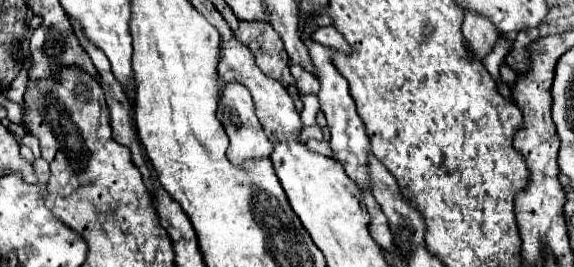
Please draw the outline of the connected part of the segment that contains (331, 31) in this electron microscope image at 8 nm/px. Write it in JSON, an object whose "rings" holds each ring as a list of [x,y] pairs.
{"rings":[[[328,26],[328,28],[318,28],[318,30],[314,32],[314,40],[320,42],[322,46],[328,46],[328,48],[338,50],[338,52],[342,52],[342,54],[350,54],[350,46],[346,46],[346,40],[342,38],[342,34],[340,34],[336,28],[332,28],[332,26]]]}

